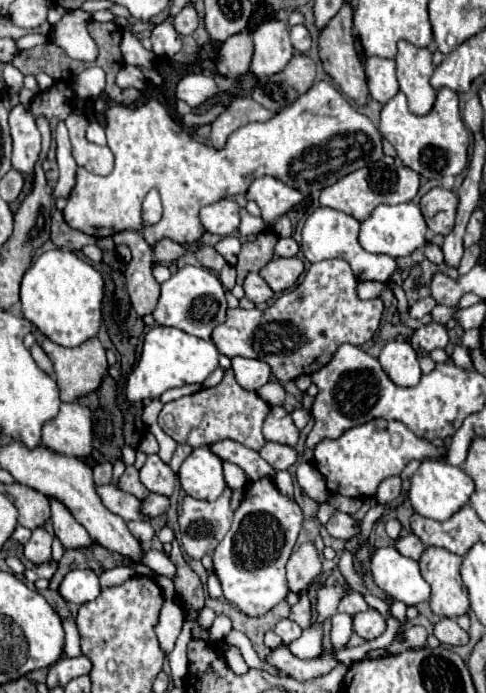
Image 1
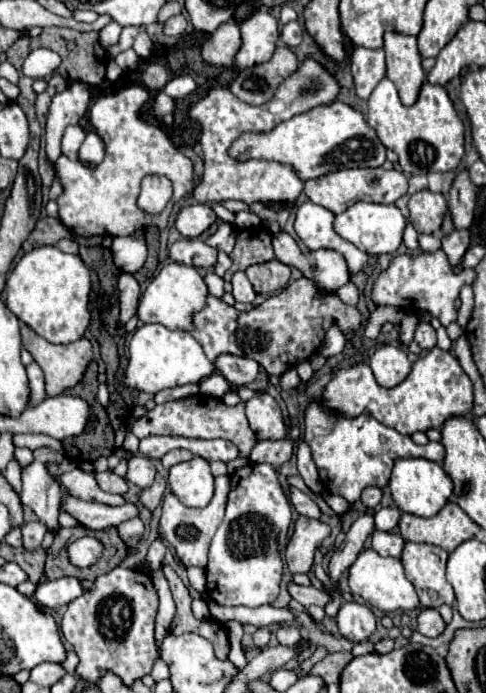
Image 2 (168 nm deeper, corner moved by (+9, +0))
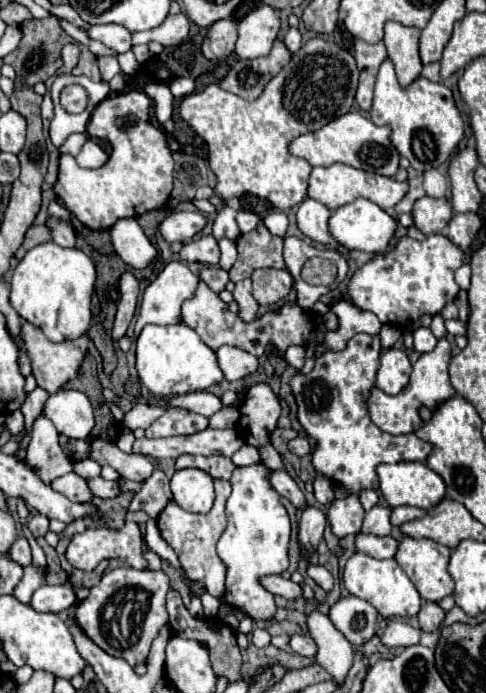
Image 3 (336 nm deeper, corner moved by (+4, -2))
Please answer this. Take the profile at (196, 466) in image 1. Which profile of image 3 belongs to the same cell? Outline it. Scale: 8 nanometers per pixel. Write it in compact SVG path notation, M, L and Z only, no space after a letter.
M200 469L176 471L170 479L174 503L190 513L208 513L214 503L212 477Z

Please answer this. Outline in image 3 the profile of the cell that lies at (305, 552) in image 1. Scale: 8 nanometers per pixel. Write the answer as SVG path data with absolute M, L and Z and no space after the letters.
M308 505L302 511L302 519L300 519L300 531L298 531L300 543L306 549L314 551L316 545L322 541L324 529L326 529L326 513L322 509L318 509L318 507Z

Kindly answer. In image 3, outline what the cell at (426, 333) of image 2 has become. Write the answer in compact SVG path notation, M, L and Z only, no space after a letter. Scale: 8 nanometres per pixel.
M420 327L420 329L414 331L414 351L428 353L428 351L432 351L436 347L436 343L438 343L438 339L432 335L430 329Z

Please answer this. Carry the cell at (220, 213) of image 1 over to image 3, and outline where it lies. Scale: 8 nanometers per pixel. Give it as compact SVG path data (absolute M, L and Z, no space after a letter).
M172 211L160 225L158 231L166 243L184 243L200 233L206 219L198 211Z

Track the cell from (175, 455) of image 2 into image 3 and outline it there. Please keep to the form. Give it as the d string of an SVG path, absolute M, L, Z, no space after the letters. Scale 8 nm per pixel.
M180 455L176 461L176 469L186 469L186 467L202 469L212 479L224 479L224 481L228 481L232 471L234 471L234 463L224 455L208 455L208 457L204 457L204 455Z

